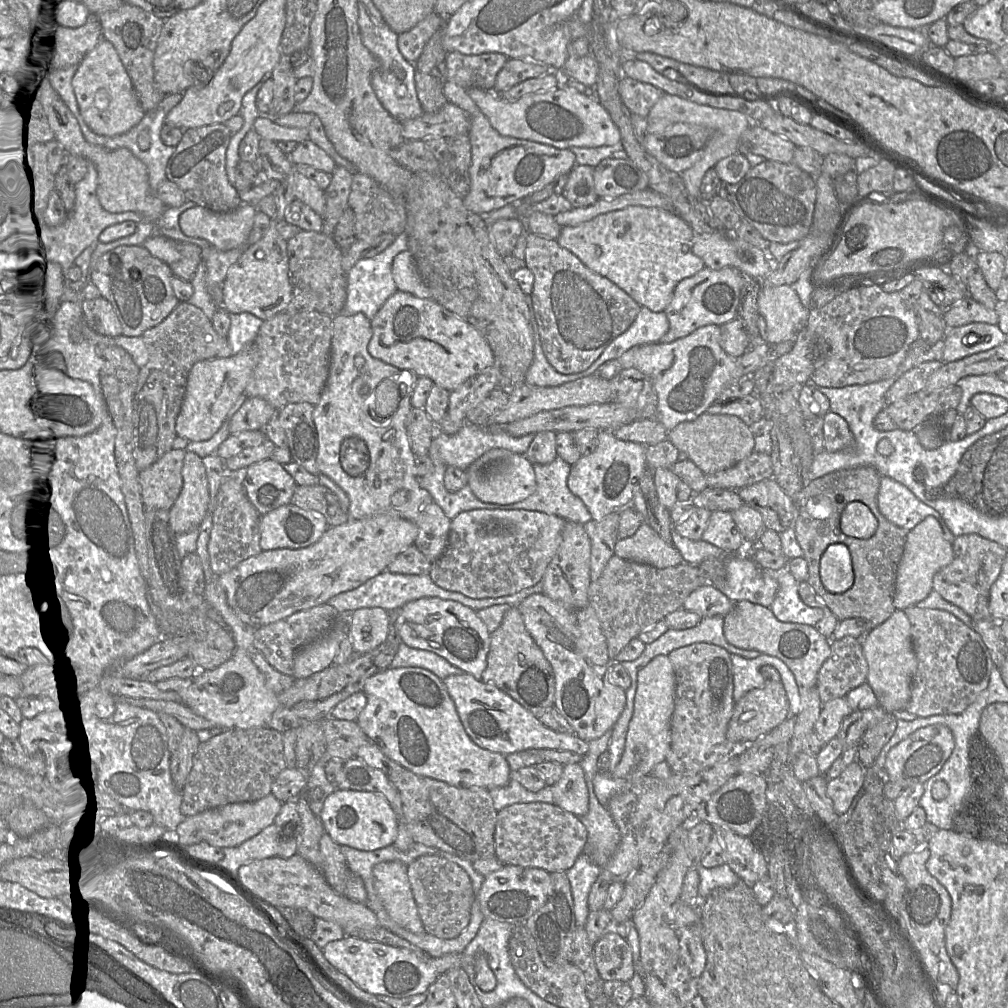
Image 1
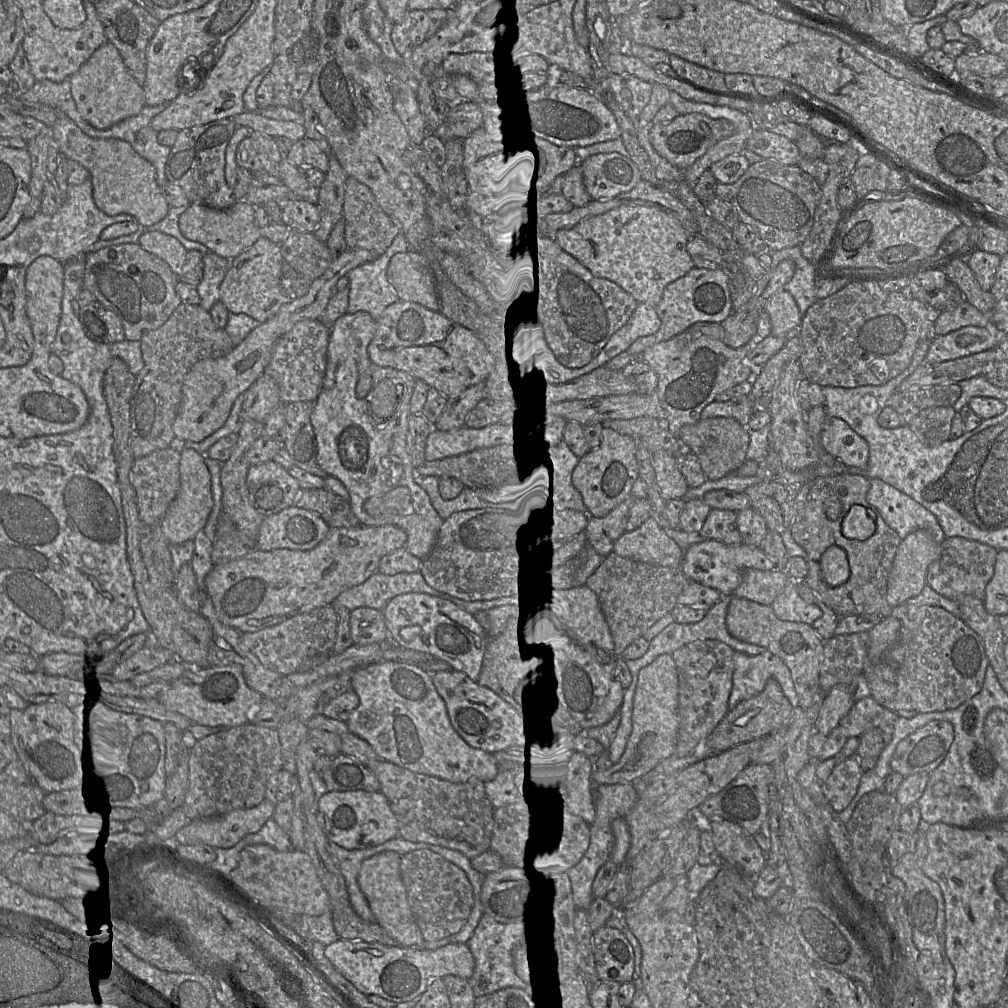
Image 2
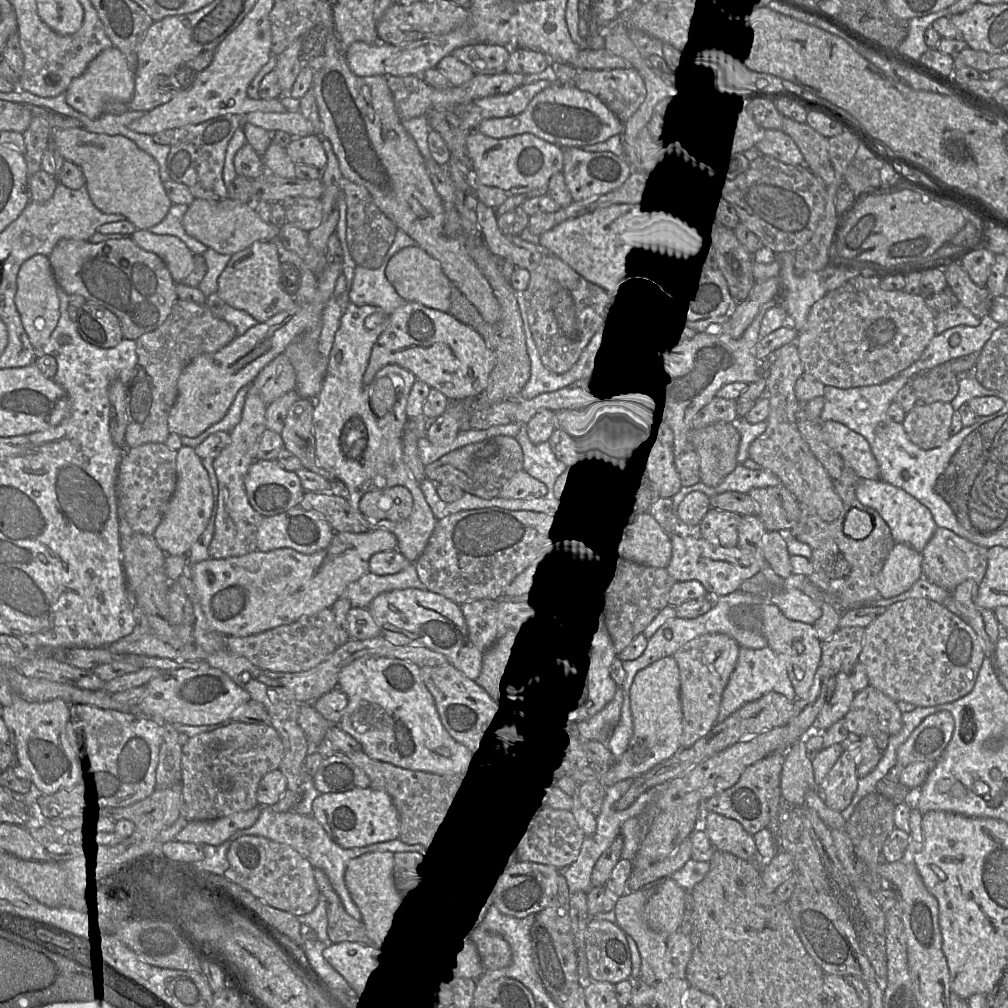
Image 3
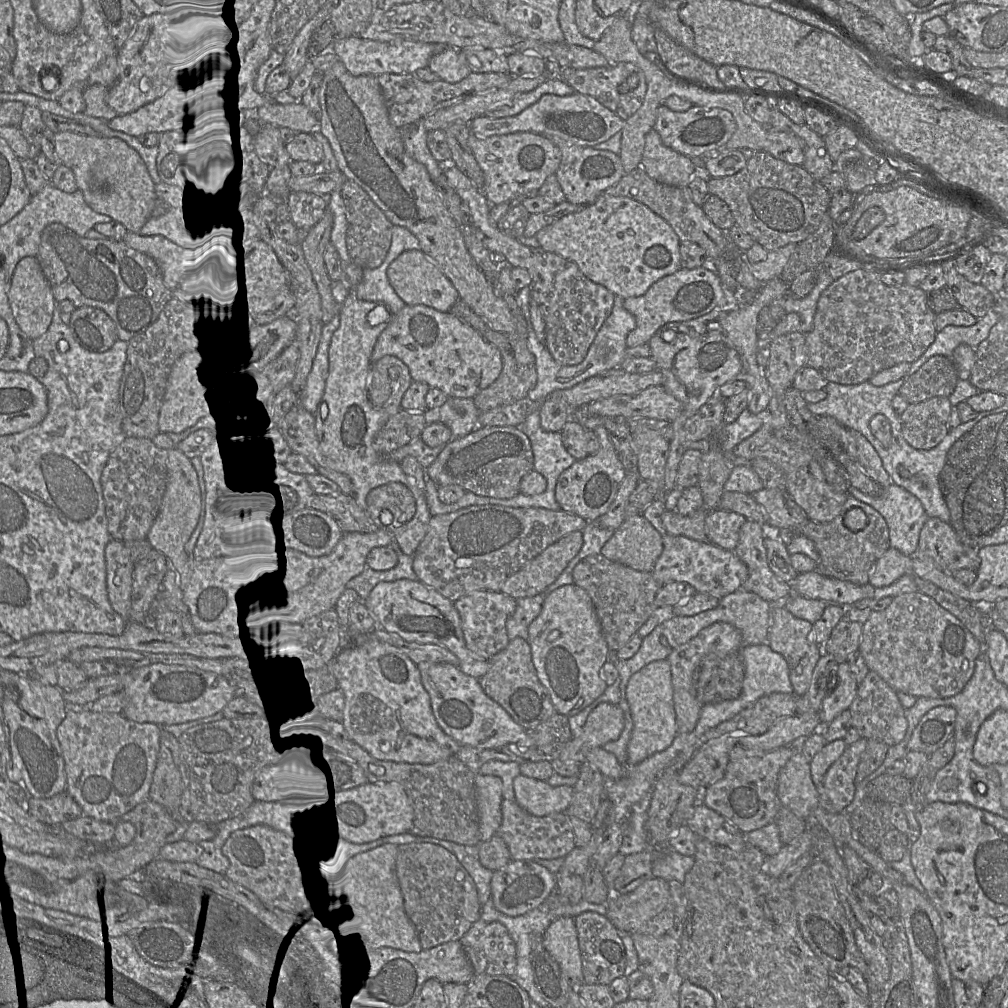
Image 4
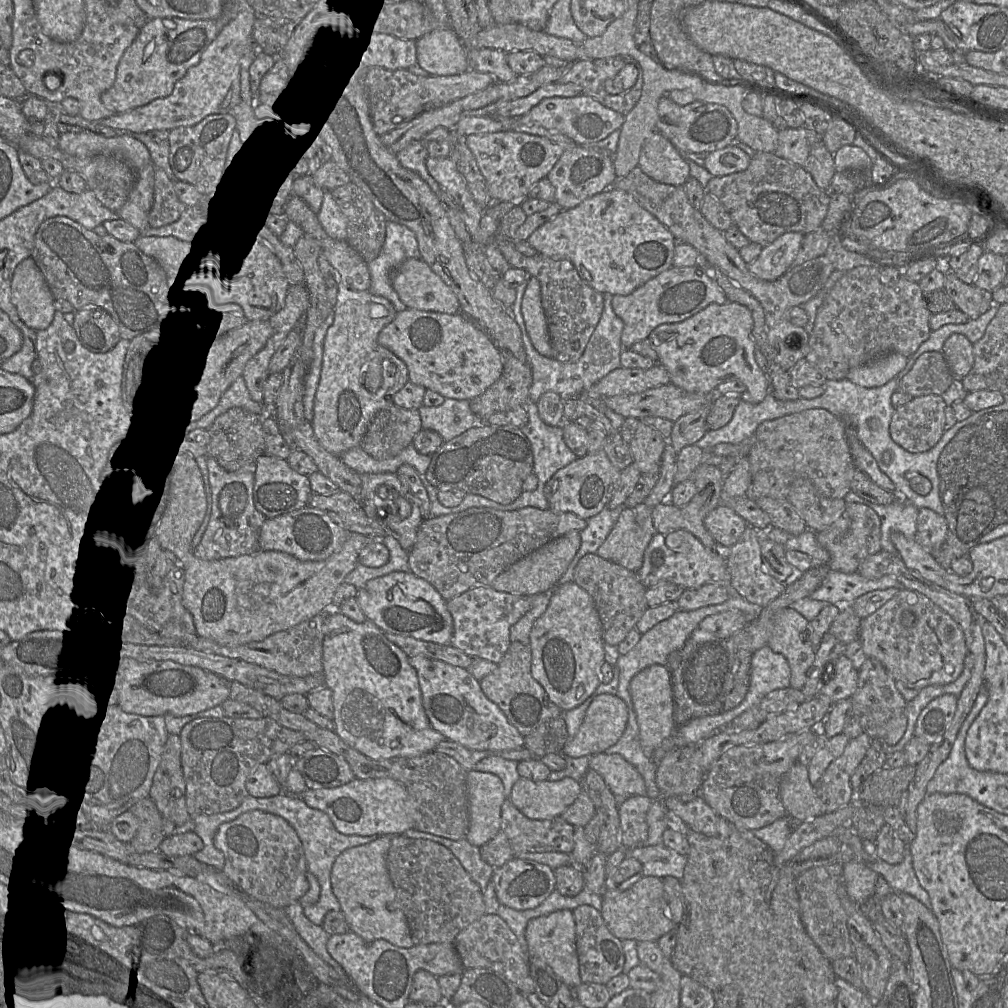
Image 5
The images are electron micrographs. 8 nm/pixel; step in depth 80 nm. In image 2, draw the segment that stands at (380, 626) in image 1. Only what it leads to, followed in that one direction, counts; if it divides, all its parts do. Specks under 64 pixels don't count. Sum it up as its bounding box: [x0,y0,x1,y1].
[350,607,388,645]

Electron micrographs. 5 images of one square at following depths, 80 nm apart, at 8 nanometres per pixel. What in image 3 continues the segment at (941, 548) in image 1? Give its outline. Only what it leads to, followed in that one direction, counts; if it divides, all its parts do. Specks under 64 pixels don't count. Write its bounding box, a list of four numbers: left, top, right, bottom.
[876,544,921,599]

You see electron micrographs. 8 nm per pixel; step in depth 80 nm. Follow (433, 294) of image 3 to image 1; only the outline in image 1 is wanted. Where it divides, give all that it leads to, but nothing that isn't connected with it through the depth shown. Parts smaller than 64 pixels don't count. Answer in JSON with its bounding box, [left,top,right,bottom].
[392,250,431,298]

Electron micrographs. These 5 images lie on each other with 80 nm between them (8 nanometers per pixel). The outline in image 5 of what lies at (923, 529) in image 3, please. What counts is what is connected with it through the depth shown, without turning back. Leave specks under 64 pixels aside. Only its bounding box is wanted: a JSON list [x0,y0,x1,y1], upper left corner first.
[870,499,919,555]

